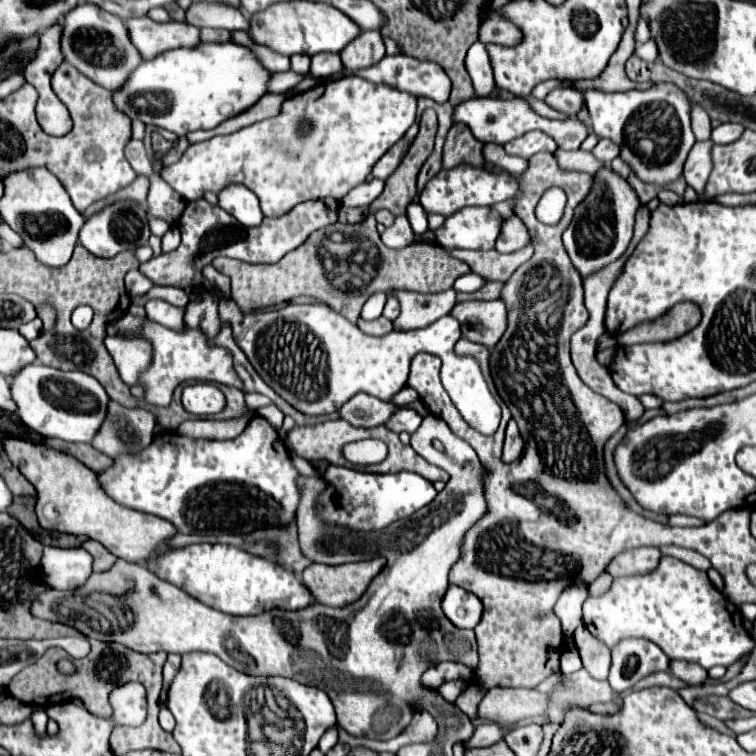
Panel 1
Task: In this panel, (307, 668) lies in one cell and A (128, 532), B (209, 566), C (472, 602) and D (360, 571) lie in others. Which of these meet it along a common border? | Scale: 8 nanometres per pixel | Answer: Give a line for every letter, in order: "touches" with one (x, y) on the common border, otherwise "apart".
A: touches (131, 561)
B: touches (225, 611)
C: touches (455, 625)
D: touches (352, 562)

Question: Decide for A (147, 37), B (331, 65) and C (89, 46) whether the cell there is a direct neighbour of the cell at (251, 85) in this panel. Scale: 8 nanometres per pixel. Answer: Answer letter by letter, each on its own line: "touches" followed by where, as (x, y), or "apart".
A: touches (170, 49)
B: apart
C: touches (127, 75)

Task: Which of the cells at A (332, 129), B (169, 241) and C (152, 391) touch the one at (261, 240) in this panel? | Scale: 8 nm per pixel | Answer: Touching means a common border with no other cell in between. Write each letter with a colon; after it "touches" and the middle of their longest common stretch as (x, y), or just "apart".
A: touches (293, 207)
B: touches (179, 240)
C: touches (201, 330)

